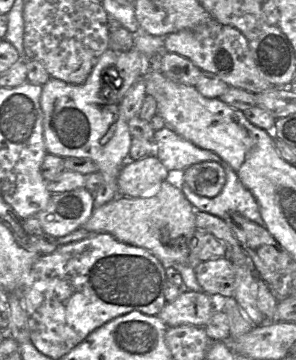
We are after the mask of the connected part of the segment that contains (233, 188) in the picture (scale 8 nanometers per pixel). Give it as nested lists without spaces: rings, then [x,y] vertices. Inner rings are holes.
[[[224,162],[222,167],[226,173],[226,182],[221,192],[213,198],[194,193],[186,183],[179,180],[179,176],[172,176],[172,180],[179,182],[179,189],[194,206],[195,211],[207,212],[221,219],[226,218],[233,212],[238,212],[249,220],[265,227],[259,205],[253,194],[244,187],[231,166]]]

